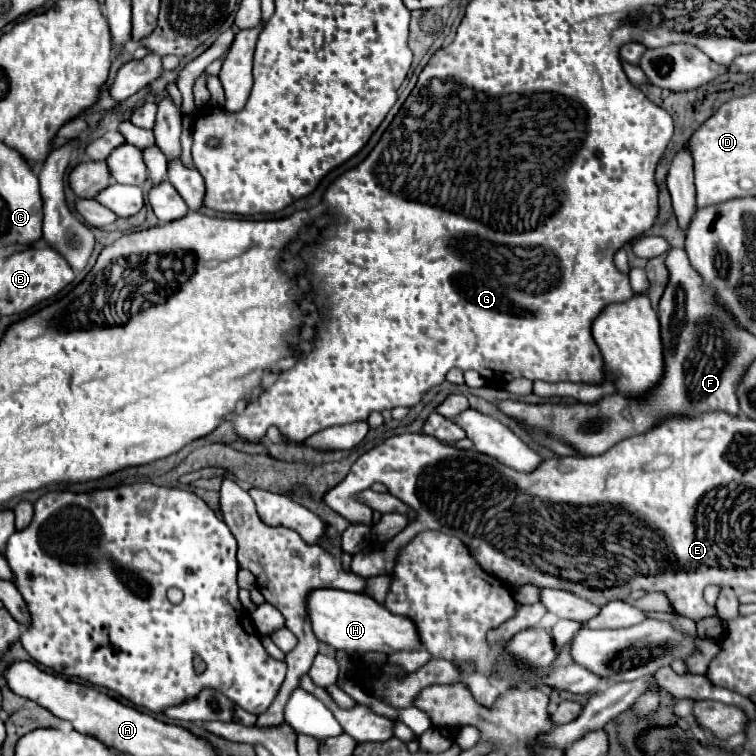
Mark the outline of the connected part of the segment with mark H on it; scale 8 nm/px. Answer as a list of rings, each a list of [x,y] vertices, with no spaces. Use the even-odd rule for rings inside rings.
[[[333,588],[315,590],[309,596],[309,616],[313,622],[313,632],[317,634],[319,642],[333,646],[335,650],[345,650],[351,656],[363,656],[367,652],[383,652],[389,656],[393,652],[421,648],[421,638],[411,618],[391,614],[383,604],[379,604],[369,594]]]

